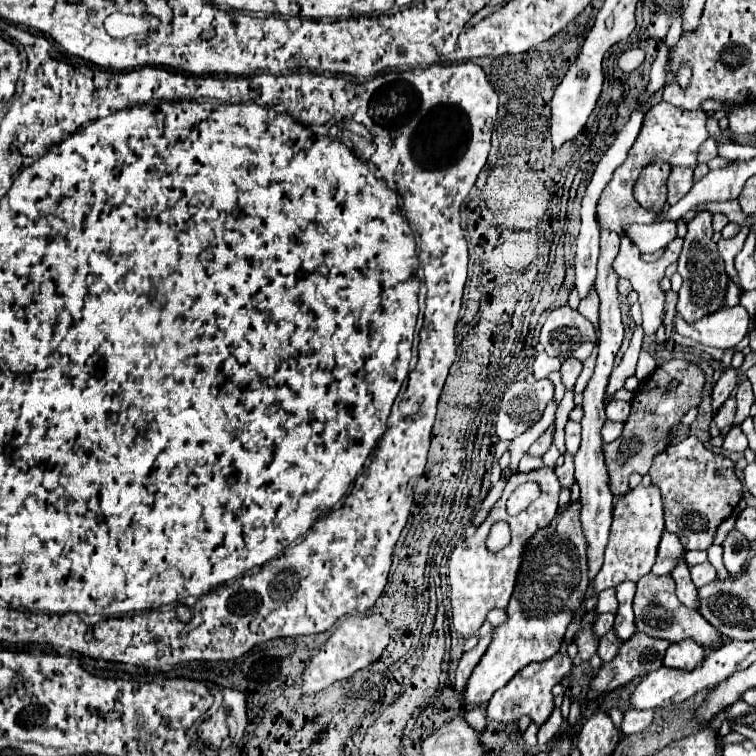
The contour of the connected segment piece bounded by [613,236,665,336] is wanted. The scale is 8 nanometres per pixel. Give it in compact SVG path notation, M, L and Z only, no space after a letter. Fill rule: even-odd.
M621 236L621 252L613 262L613 270L619 278L627 278L633 284L633 290L639 294L639 304L643 310L643 330L647 336L653 336L661 326L661 312L665 294L659 290L659 272L653 262L643 262L639 250L631 244L629 238Z

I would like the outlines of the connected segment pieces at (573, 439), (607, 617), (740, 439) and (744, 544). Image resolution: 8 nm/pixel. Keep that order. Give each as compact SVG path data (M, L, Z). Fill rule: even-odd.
M569 420L567 426L565 426L565 446L567 446L567 452L575 456L577 450L579 450L579 444L581 444L581 426L579 426L579 422Z
M603 612L603 614L599 614L599 618L597 618L595 624L593 624L593 636L595 636L597 640L601 640L601 638L611 630L613 620L615 620L615 614L613 614L613 612Z
M741 428L729 430L729 434L723 440L723 448L729 452L743 452L747 448L747 436L741 432Z
M729 530L721 548L723 548L723 564L727 572L733 576L741 574L743 566L749 560L749 540L743 534L737 534L737 530Z

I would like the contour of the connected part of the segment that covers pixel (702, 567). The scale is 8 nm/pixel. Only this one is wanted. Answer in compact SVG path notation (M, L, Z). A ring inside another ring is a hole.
M703 562L697 566L691 566L691 578L693 578L693 584L699 588L713 582L713 578L717 578L717 570L713 568L711 562Z

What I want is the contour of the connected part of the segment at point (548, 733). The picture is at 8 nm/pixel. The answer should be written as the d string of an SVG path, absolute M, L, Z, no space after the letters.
M555 708L551 712L551 716L545 720L545 724L541 724L541 728L539 728L539 734L537 734L539 746L545 746L561 730L561 722L563 722L561 712L559 712L559 708Z

